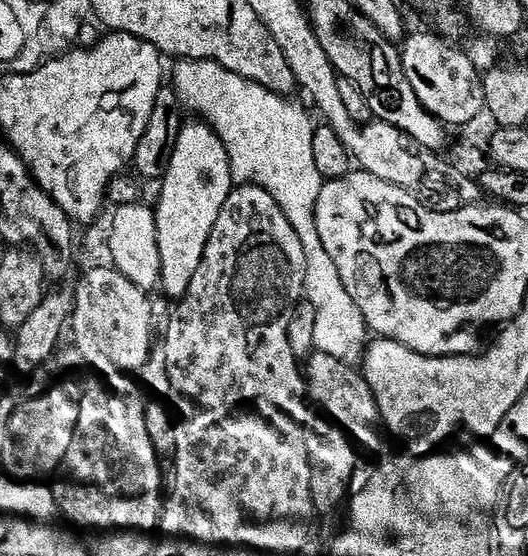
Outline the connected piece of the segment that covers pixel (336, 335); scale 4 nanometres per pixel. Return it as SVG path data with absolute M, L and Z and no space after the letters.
M180 60L177 65L170 87L185 109L197 112L200 115L197 117L203 118L218 134L226 148L233 181L251 182L268 191L274 202L278 202L282 214L286 214L290 226L294 226L298 242L302 242L302 283L312 307L310 319L314 326L315 351L330 354L338 358L338 362L359 365L370 329L350 294L346 294L342 274L338 274L338 266L334 266L326 254L326 246L322 246L322 238L318 238L316 202L326 181L318 174L318 166L314 166L312 143L317 125L312 124L307 110L295 104L292 98L266 90L213 60Z

